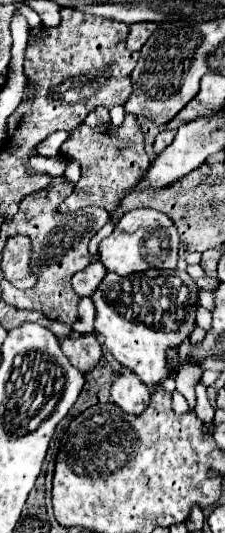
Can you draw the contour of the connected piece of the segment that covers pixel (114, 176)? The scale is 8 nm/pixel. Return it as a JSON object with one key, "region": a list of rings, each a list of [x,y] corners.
{"region":[[[127,114],[119,128],[111,124],[101,124],[95,128],[79,124],[75,130],[71,130],[71,136],[63,142],[59,154],[81,164],[81,180],[73,194],[63,200],[61,212],[73,212],[85,206],[99,206],[107,212],[113,212],[125,196],[123,190],[135,186],[135,180],[139,182],[149,166],[149,156],[143,150],[143,132],[135,114]]]}

